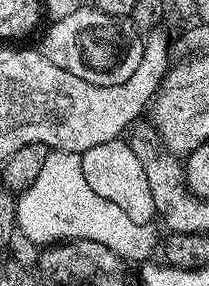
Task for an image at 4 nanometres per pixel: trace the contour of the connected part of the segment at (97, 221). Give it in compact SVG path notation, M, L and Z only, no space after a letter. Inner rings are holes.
M51 151L39 177L17 197L17 229L37 246L61 240L84 240L103 243L123 259L149 261L159 249L159 225L138 223L120 206L97 195L85 181L81 153Z

